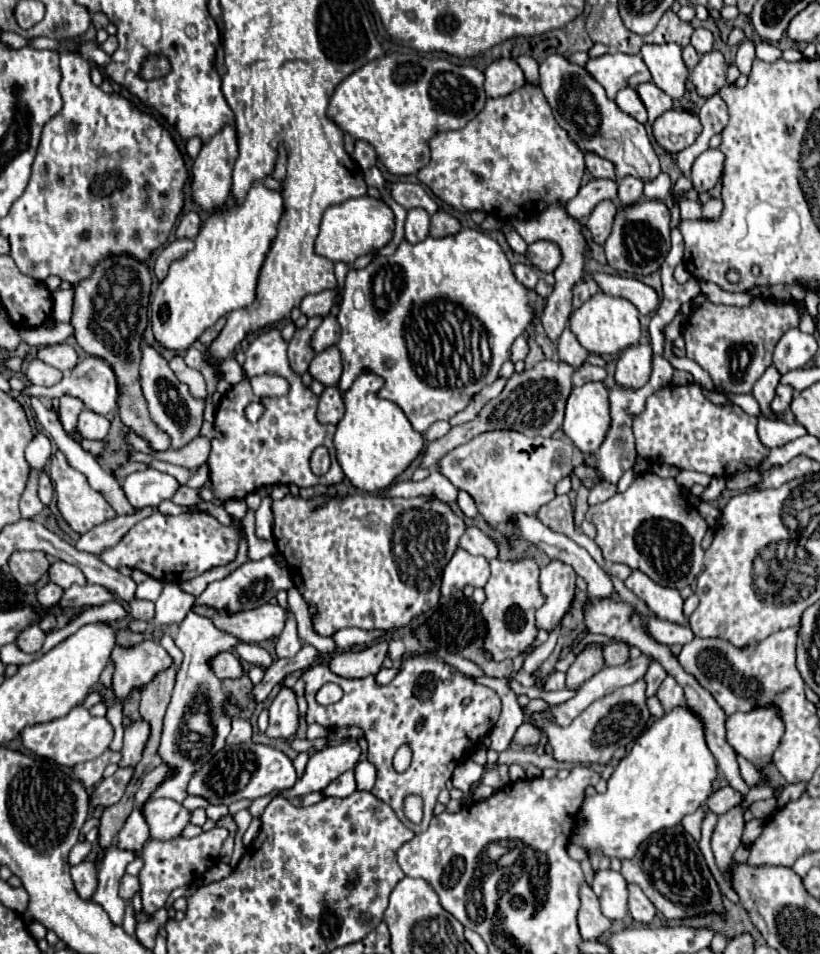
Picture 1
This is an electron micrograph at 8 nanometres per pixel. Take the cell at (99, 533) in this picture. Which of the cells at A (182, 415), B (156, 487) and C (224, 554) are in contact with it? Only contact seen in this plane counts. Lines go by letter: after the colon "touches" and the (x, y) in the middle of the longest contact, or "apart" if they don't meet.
A: apart
B: touches (146, 507)
C: touches (126, 533)

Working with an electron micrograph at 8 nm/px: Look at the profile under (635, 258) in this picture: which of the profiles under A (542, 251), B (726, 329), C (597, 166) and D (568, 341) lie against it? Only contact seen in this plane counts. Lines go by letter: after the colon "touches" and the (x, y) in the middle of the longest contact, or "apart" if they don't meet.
A: apart
B: apart
C: apart
D: apart

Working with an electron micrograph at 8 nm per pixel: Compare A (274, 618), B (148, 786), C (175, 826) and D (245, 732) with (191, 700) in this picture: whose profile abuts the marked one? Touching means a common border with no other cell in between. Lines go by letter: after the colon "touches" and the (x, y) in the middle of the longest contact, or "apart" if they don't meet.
A: touches (214, 625)
B: touches (167, 778)
C: touches (167, 797)
D: touches (229, 732)

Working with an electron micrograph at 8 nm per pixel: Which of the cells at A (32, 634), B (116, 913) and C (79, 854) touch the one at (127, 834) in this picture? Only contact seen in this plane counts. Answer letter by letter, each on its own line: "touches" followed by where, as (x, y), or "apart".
A: apart
B: touches (124, 849)
C: apart

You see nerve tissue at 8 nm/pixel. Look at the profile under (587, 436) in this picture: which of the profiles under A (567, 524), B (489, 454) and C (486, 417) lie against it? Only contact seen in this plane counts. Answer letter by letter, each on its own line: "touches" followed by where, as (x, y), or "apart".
A: apart
B: touches (572, 443)
C: touches (564, 407)

